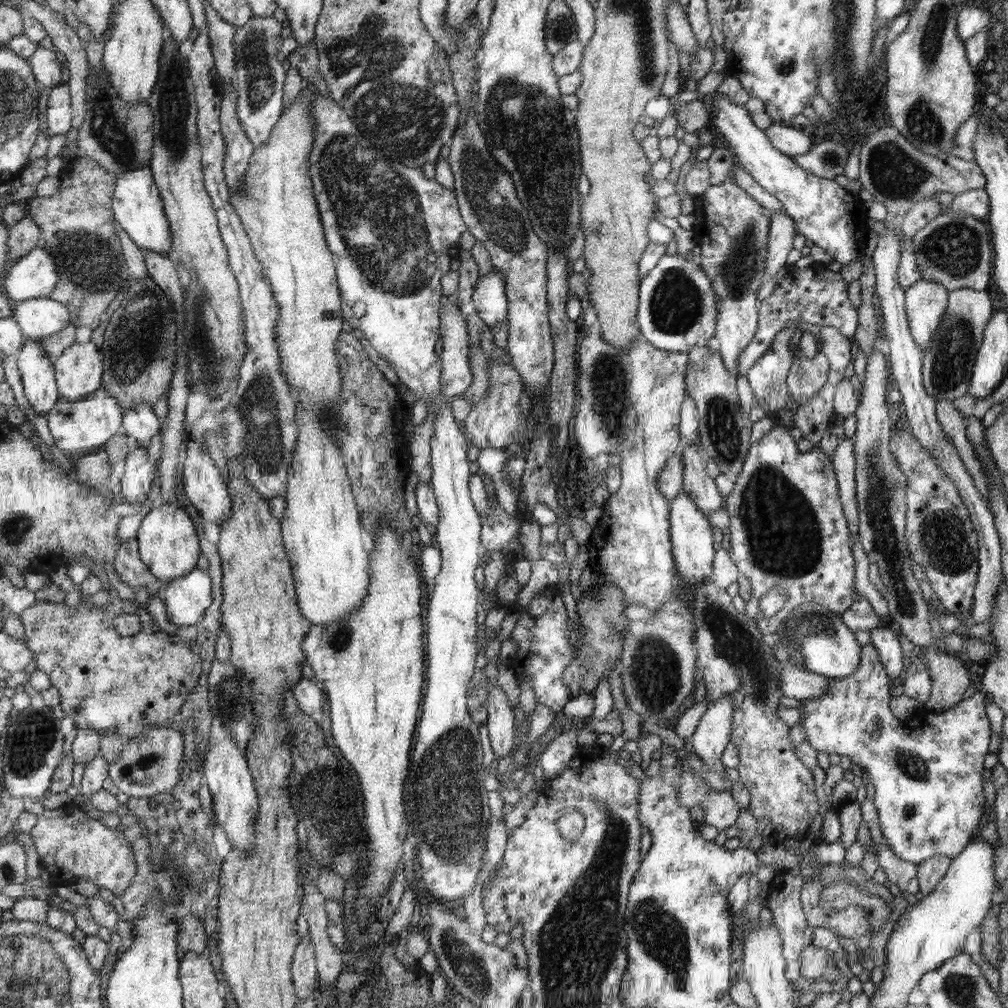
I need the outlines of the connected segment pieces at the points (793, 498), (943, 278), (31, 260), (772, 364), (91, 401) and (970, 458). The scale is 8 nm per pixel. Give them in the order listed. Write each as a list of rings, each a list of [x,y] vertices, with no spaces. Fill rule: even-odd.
[[[778,427],[770,429],[758,442],[752,444],[747,450],[747,458],[744,461],[742,470],[738,476],[734,479],[734,488],[732,492],[724,498],[724,510],[730,515],[729,527],[730,530],[730,549],[729,553],[731,559],[735,562],[735,565],[739,568],[741,574],[748,578],[752,588],[752,595],[746,602],[746,614],[750,618],[754,618],[757,626],[762,631],[764,636],[768,639],[774,634],[782,624],[785,616],[796,607],[803,605],[804,603],[820,603],[825,608],[828,608],[832,614],[842,617],[842,613],[846,613],[848,609],[854,604],[854,556],[852,556],[852,550],[850,550],[850,532],[848,532],[848,521],[844,517],[843,504],[840,504],[838,500],[838,485],[837,478],[834,476],[834,468],[832,468],[831,455],[826,454],[820,448],[814,448],[810,452],[801,451],[798,448],[796,440],[788,434],[788,430],[780,430]],[[777,586],[783,588],[788,595],[788,600],[784,603],[784,606],[774,615],[766,616],[761,613],[759,602],[760,599],[771,589]]]
[[[948,211],[939,214],[912,236],[912,247],[916,255],[918,271],[922,279],[944,286],[949,292],[955,289],[986,291],[992,270],[994,250],[992,249],[992,232],[988,222],[983,219]]]
[[[38,246],[20,258],[3,278],[15,304],[34,298],[49,298],[60,279],[56,256]]]
[[[776,338],[775,345],[747,373],[755,404],[764,406],[767,412],[788,408],[790,394],[787,376],[790,362],[788,342],[780,342],[780,338]]]
[[[102,386],[95,393],[82,400],[70,401],[60,398],[58,404],[47,413],[48,428],[55,440],[55,446],[72,461],[96,450],[111,440],[123,426],[123,409],[118,399]]]
[[[947,402],[938,403],[935,407],[935,415],[942,430],[949,436],[949,440],[951,440],[958,454],[962,457],[966,468],[971,472],[980,494],[989,504],[987,478],[983,472],[983,466],[980,460],[975,455],[973,444],[969,441],[965,429],[967,425],[965,415],[960,413],[953,404]]]

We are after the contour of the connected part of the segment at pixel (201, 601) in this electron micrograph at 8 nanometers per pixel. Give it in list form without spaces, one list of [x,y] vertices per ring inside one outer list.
[[[198,567],[184,577],[167,582],[157,594],[164,600],[170,620],[178,627],[200,622],[213,601],[210,576]]]

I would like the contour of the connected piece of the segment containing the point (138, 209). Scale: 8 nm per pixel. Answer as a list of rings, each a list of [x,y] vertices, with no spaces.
[[[149,164],[118,175],[111,207],[115,213],[115,223],[120,225],[122,231],[128,233],[128,237],[136,246],[162,255],[171,252],[171,226],[168,223],[166,211],[163,209],[162,196],[159,194],[159,187],[156,186]]]

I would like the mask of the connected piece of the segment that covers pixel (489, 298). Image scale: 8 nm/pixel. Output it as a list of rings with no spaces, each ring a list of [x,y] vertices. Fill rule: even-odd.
[[[492,272],[477,283],[471,300],[471,307],[476,310],[476,314],[490,327],[507,324],[510,300],[503,276]]]

